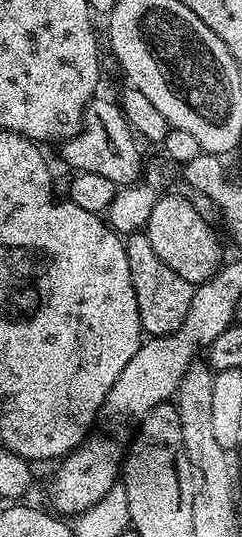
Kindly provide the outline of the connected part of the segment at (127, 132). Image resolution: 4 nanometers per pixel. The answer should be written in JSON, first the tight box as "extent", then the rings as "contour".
{"extent":[61,97,141,185],"contour":[[[96,97],[83,113],[83,126],[62,144],[61,156],[72,172],[98,173],[100,177],[109,177],[109,181],[116,185],[130,185],[141,175],[138,145],[127,118],[123,116],[122,106],[118,102],[110,103],[107,99]]]}

